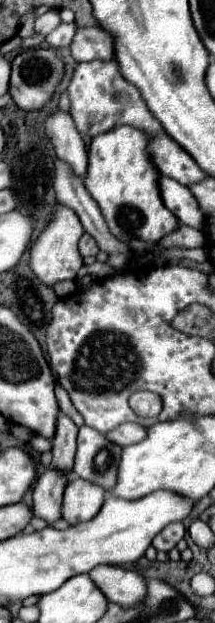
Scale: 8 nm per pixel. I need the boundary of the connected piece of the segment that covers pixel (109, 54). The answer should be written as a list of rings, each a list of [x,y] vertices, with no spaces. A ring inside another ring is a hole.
[[[78,28],[70,50],[78,62],[112,60],[116,52],[112,34],[102,28]]]

